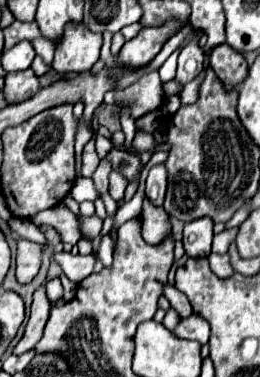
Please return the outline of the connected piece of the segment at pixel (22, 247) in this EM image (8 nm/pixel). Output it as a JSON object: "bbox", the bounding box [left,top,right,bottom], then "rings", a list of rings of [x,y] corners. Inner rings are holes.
{"bbox":[16,238,42,284],"rings":[[[20,238],[16,244],[16,280],[20,284],[30,284],[36,278],[42,264],[42,246],[24,238]]]}

